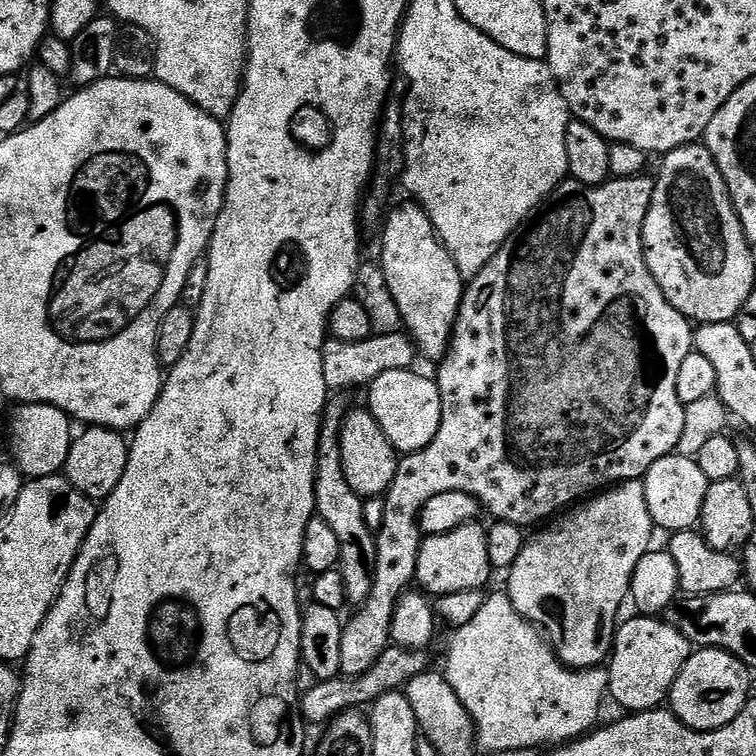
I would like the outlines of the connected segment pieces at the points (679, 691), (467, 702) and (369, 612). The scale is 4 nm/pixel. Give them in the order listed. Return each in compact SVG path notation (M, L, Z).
M717 648L693 651L672 687L670 711L687 728L693 728L696 732L713 732L724 728L734 718L738 718L750 699L748 676L748 667L728 652Z
M503 591L485 595L484 604L478 610L468 625L455 629L451 633L452 641L448 644L448 665L443 666L442 672L447 677L450 686L453 687L454 694L460 700L462 706L468 712L472 723L475 724L475 743L488 751L488 754L495 754L498 750L526 750L534 748L543 749L543 744L552 744L551 746L560 746L565 742L571 742L595 729L600 716L600 703L606 700L608 696L608 674L603 667L589 668L587 670L573 670L565 668L563 662L556 656L552 650L552 645L538 631L536 625L525 620L518 610L514 610L512 600Z
M648 174L631 176L617 180L610 178L605 184L588 188L577 180L567 179L559 184L547 196L543 204L518 226L510 238L498 250L490 262L477 276L471 277L464 297L458 310L456 325L452 331L452 343L444 359L439 361L440 373L435 373L434 379L440 397L442 398L442 422L438 426L438 434L430 446L417 452L407 453L401 459L398 470L394 474L394 482L383 495L385 510L383 511L382 526L375 533L376 561L372 567L372 589L363 604L355 609L352 621L347 621L342 630L342 666L340 676L361 676L382 658L382 654L392 644L390 626L394 618L394 610L400 597L413 587L416 579L416 563L422 543L420 530L420 511L434 494L446 494L450 490L458 490L462 494L470 494L496 520L505 520L525 530L531 529L531 524L543 525L551 521L557 514L571 509L577 502L607 489L609 486L625 484L628 480L643 478L658 462L658 458L666 458L676 452L678 442L682 438L682 430L686 426L686 405L678 398L678 364L686 359L686 354L693 351L691 339L680 340L676 344L675 362L669 364L660 372L660 336L656 332L648 332L646 325L640 321L640 312L647 308L664 308L666 301L658 282L650 274L644 261L644 223L646 214L652 205L652 192L656 181Z

